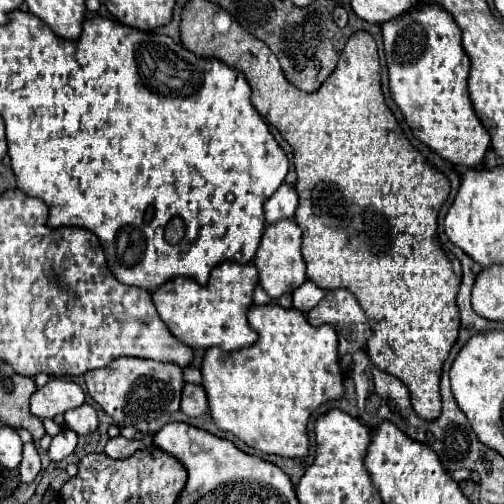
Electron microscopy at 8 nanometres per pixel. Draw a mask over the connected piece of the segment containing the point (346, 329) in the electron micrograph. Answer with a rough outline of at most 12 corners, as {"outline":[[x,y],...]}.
{"outline":[[347,289],[327,291],[307,313],[329,323],[341,357],[367,347],[371,327]]}

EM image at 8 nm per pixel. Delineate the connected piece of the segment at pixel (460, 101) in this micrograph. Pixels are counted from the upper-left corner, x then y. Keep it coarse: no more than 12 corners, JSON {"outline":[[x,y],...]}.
{"outline":[[441,5],[383,23],[391,95],[413,135],[479,167],[491,137]]}

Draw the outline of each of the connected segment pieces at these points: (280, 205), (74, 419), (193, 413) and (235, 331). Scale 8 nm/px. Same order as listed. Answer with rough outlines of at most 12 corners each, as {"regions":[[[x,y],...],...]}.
{"regions":[[[283,183],[265,201],[265,219],[291,219],[297,209],[295,185]],[[91,405],[69,409],[65,425],[77,435],[97,429],[97,411]],[[185,385],[181,411],[187,417],[201,417],[207,409],[205,389]],[[223,263],[203,287],[153,291],[159,317],[193,349],[239,351],[259,273]]]}

